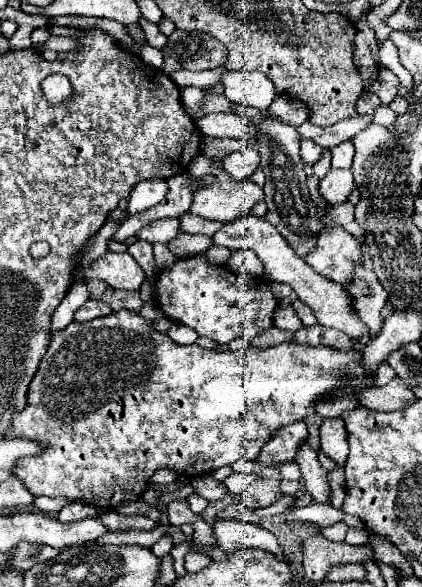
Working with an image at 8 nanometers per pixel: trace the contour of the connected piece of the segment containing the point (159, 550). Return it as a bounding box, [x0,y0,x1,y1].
[150,535,172,559]

